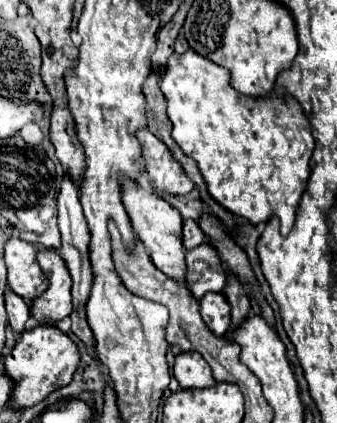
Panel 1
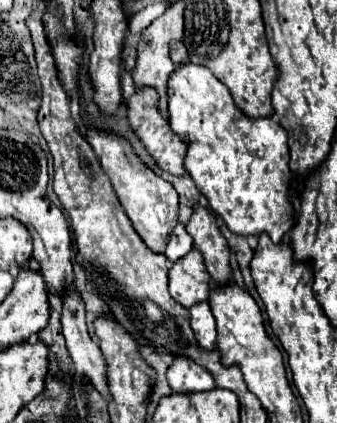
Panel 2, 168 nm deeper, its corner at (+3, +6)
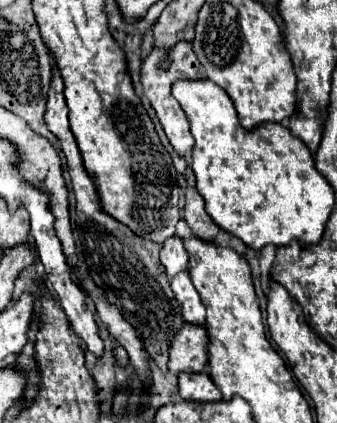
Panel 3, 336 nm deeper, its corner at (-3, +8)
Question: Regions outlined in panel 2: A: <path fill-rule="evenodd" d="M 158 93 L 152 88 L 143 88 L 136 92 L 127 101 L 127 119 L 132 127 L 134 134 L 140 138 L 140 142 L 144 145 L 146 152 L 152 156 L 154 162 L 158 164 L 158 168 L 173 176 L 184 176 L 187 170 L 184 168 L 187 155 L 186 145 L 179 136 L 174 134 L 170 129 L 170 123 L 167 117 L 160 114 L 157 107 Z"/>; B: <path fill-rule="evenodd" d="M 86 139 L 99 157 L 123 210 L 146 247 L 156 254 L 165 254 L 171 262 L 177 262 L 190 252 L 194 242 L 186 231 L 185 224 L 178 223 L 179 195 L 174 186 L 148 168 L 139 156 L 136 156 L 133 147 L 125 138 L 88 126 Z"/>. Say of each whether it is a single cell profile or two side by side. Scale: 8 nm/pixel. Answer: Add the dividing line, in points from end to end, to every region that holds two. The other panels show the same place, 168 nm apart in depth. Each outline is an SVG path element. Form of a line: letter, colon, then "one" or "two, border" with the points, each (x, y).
A: one
B: two, border (178, 223), (173, 228), (166, 242), (165, 253)

